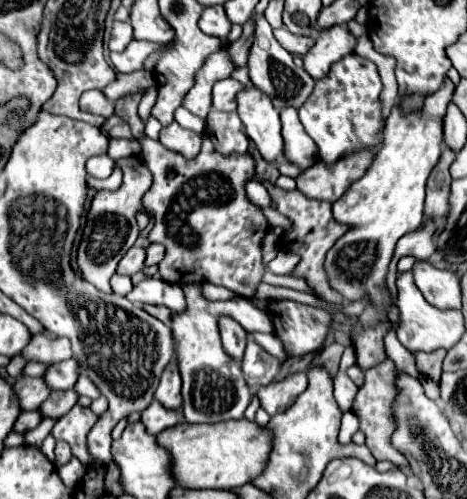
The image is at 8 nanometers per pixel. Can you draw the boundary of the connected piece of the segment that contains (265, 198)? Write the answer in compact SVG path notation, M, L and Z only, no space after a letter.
M251 179L251 181L245 185L245 191L247 191L247 197L249 197L255 205L259 205L259 207L263 207L263 209L275 209L273 199L269 197L269 191L267 191L259 181Z

